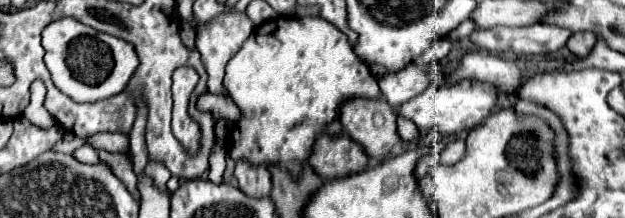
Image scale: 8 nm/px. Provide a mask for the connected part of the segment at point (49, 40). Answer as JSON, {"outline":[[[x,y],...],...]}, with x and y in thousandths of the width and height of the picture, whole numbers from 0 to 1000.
{"outline":[[[118,78],[83,96],[67,151],[67,216],[74,225],[70,280],[83,335],[86,390],[125,472],[163,463],[170,445],[189,436],[221,307],[221,261],[208,197],[154,142]]]}

